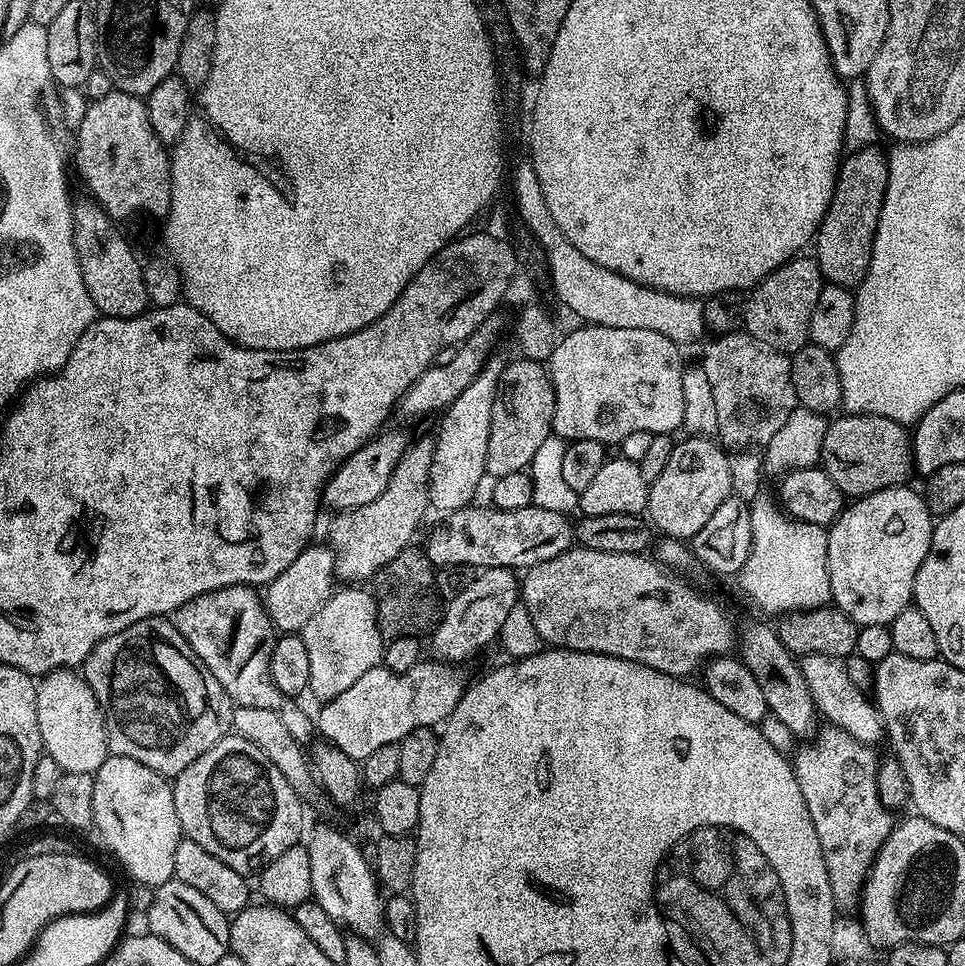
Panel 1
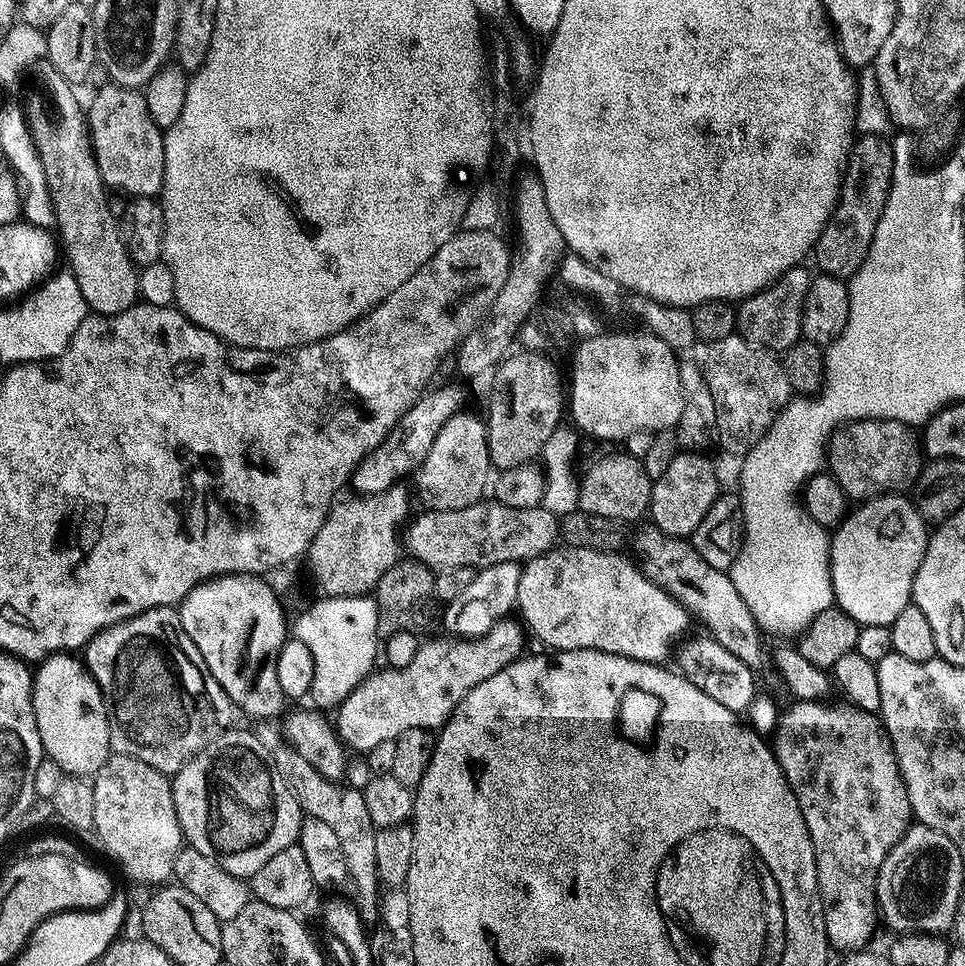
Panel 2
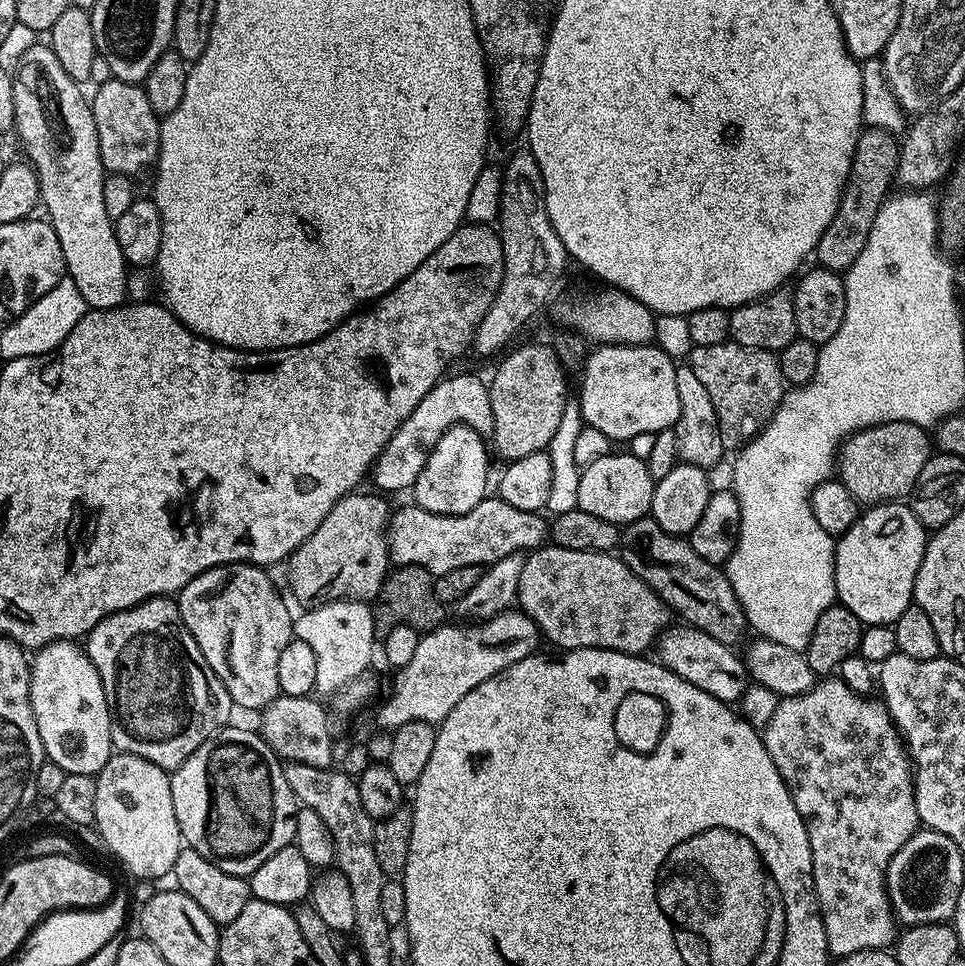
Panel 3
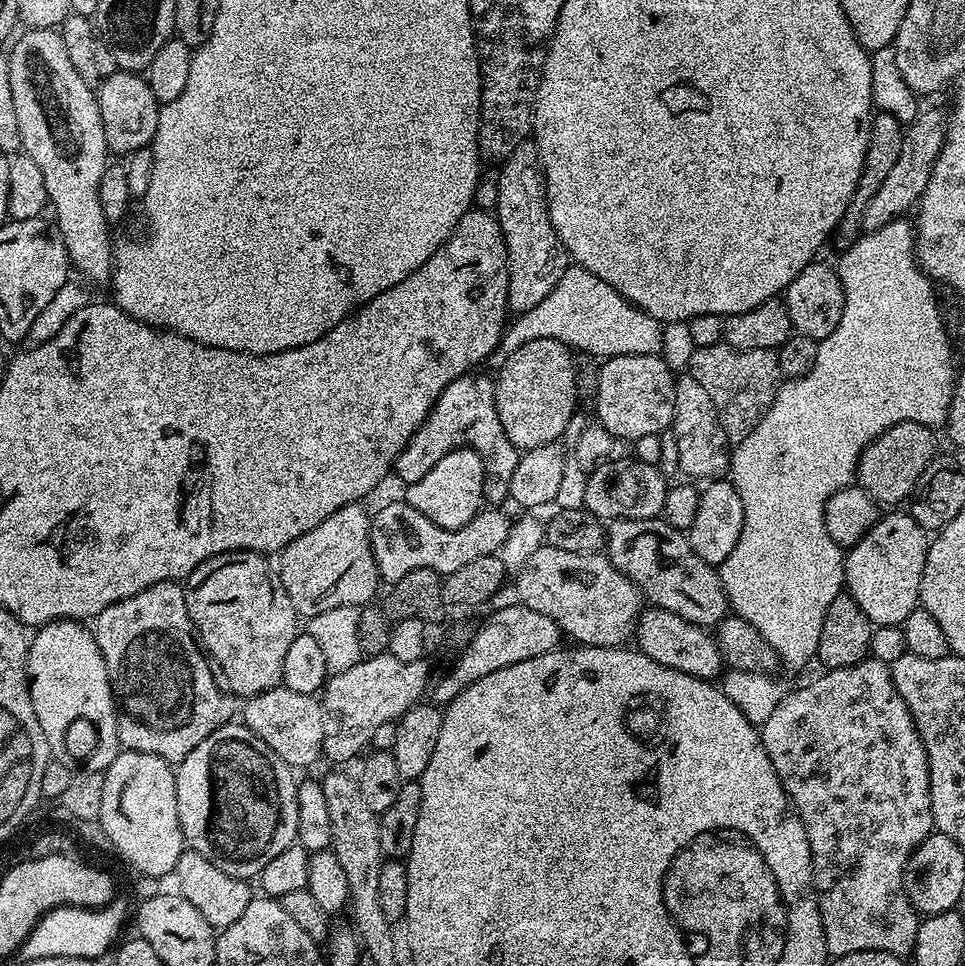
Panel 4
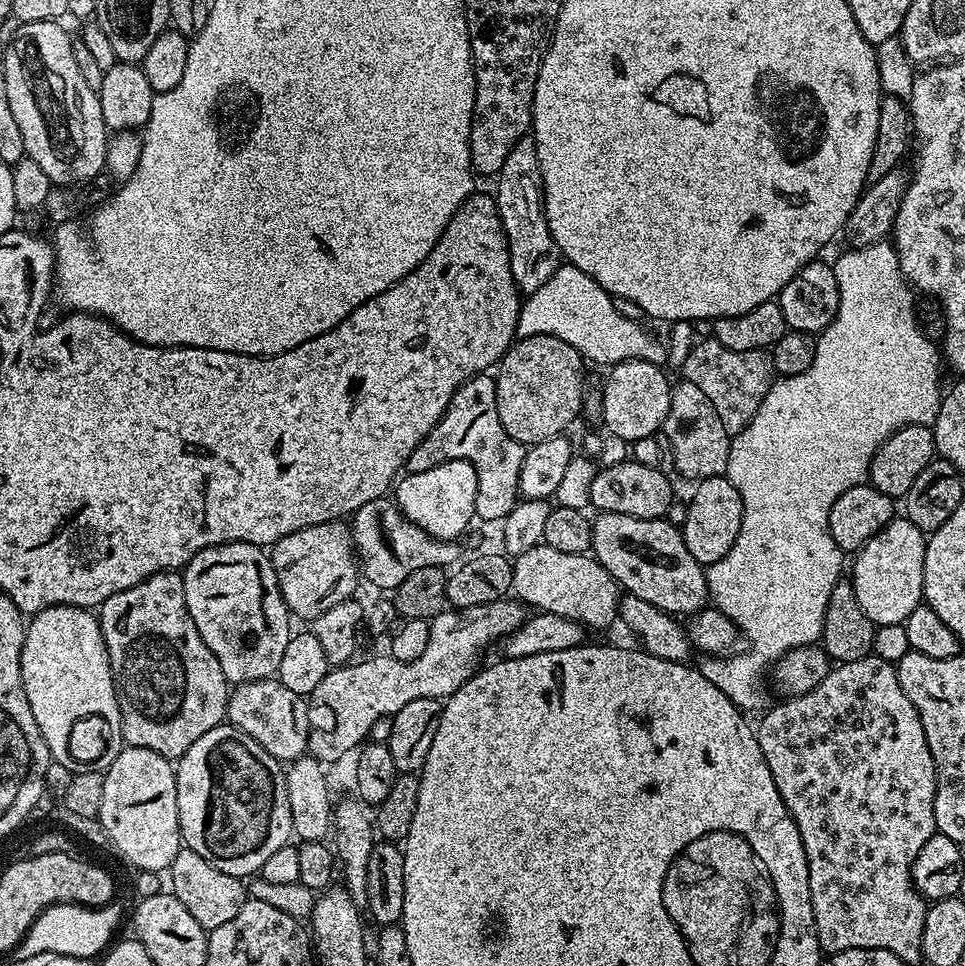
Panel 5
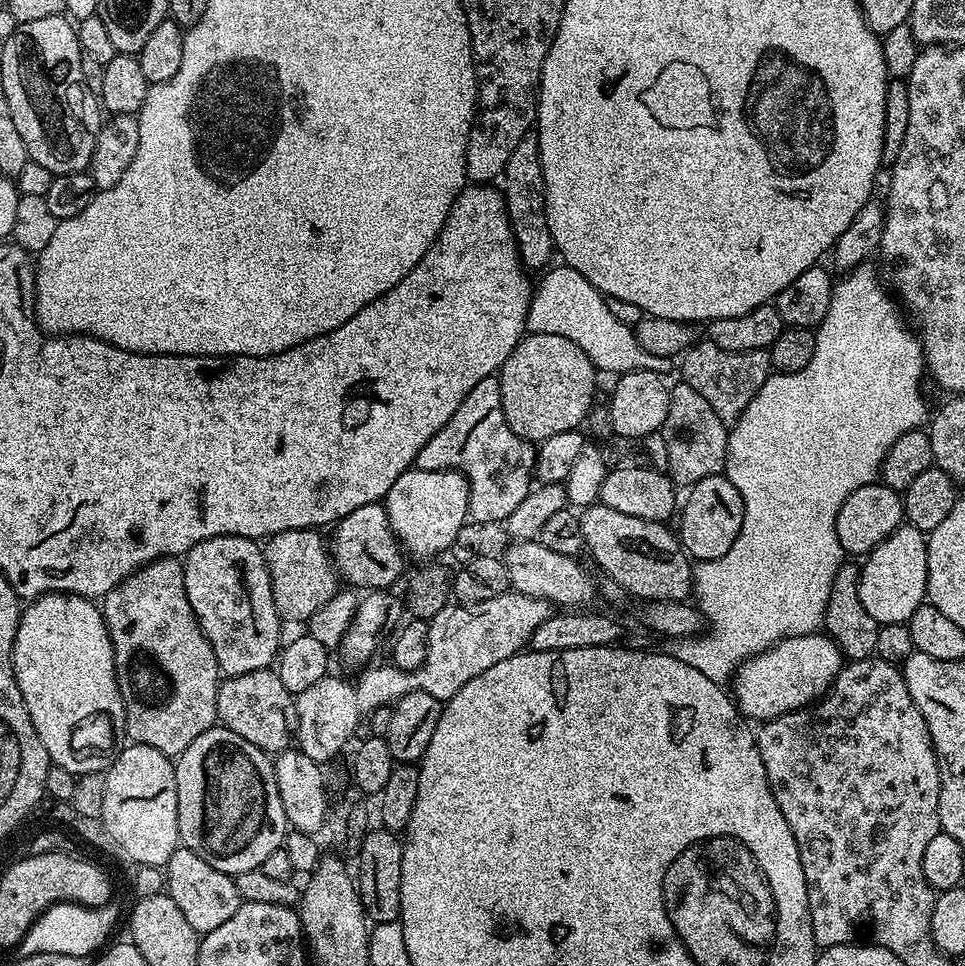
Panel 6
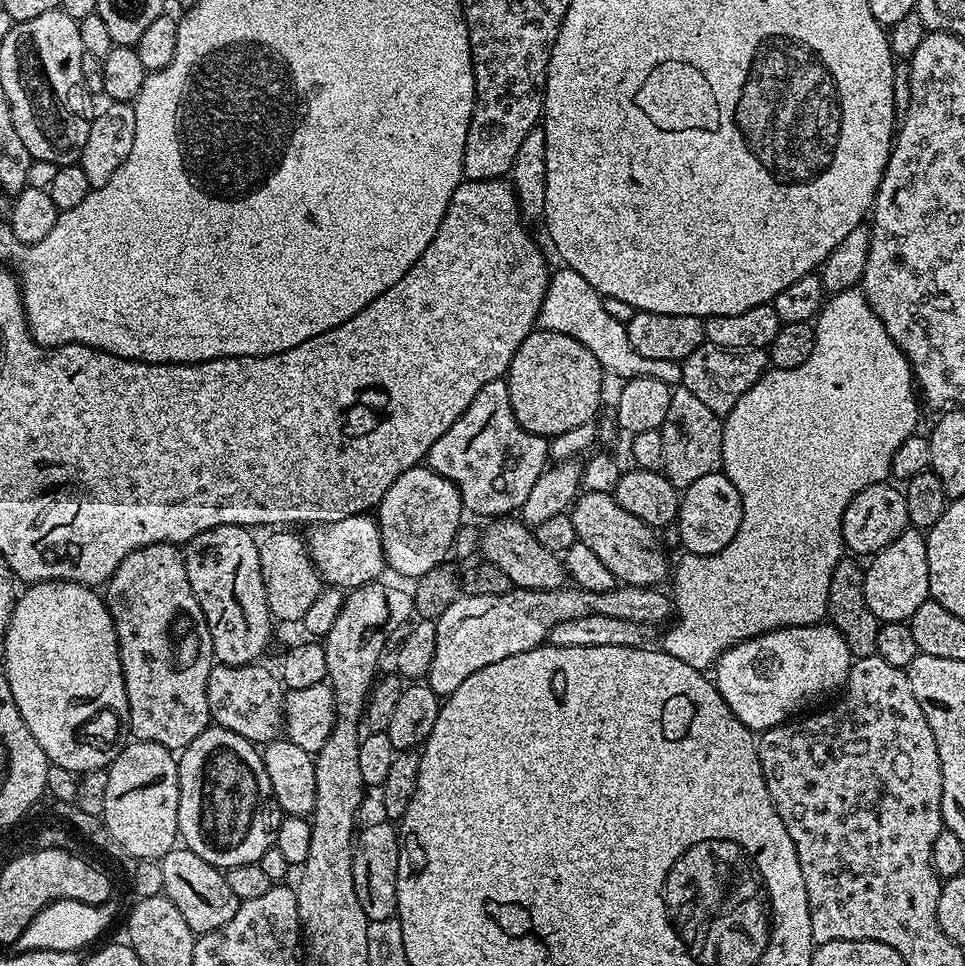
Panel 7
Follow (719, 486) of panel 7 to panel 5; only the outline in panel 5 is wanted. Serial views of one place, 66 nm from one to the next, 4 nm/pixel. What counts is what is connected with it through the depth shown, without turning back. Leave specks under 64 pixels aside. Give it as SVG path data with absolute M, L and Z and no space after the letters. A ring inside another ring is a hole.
M727 475L710 477L699 481L692 492L692 501L687 501L686 522L682 525L686 550L705 566L718 562L730 554L730 546L740 533L742 526L742 498L728 480Z

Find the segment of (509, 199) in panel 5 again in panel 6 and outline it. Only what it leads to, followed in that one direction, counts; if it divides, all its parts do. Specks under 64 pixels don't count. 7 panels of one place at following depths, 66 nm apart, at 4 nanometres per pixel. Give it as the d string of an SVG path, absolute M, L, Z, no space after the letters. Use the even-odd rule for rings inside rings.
M526 135L522 138L522 142L518 142L518 146L514 146L510 154L510 162L506 162L504 167L503 184L504 205L508 211L508 221L512 227L512 236L516 240L521 264L528 270L547 269L550 264L548 259L554 256L554 245L544 213L544 175L537 135Z

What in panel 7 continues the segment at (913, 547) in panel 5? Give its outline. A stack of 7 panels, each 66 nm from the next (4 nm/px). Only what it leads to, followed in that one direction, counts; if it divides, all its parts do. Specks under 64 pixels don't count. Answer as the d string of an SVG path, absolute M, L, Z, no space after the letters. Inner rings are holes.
M920 530L904 532L890 546L867 561L864 570L866 606L882 622L911 621L914 610L929 599L928 595L928 542Z

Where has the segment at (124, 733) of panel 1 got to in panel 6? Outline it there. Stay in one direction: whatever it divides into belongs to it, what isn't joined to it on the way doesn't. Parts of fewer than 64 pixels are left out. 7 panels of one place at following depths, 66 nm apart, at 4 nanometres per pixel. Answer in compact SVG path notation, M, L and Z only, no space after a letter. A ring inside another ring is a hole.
M162 556L144 564L134 574L127 576L121 584L114 586L102 598L104 620L112 620L112 616L120 616L116 620L116 681L120 687L120 696L124 700L124 727L126 736L133 744L145 744L158 750L169 758L179 757L180 753L194 742L194 738L202 735L207 728L217 723L216 691L222 679L218 662L214 658L214 650L204 637L204 631L196 623L194 610L186 598L184 585L184 565L177 557ZM144 616L144 620L140 620ZM172 623L176 624L177 638L171 632ZM140 628L148 628L144 636L140 636Z

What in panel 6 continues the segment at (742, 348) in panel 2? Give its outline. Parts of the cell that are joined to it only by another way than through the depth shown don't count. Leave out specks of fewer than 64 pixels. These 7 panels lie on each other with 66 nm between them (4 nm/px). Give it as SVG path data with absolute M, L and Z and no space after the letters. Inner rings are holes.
M701 340L701 344L700 341L693 343L692 347L683 353L678 372L680 368L681 374L684 375L681 376L683 383L698 390L702 397L710 402L714 413L718 414L724 425L731 426L746 410L746 406L750 406L758 385L765 384L768 377L773 375L771 355L765 350L722 350L722 346L718 346L712 340Z

